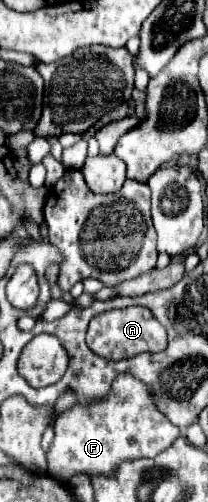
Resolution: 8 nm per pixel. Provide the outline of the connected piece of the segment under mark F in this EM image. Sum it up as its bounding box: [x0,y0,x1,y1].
[48,374,180,480]

